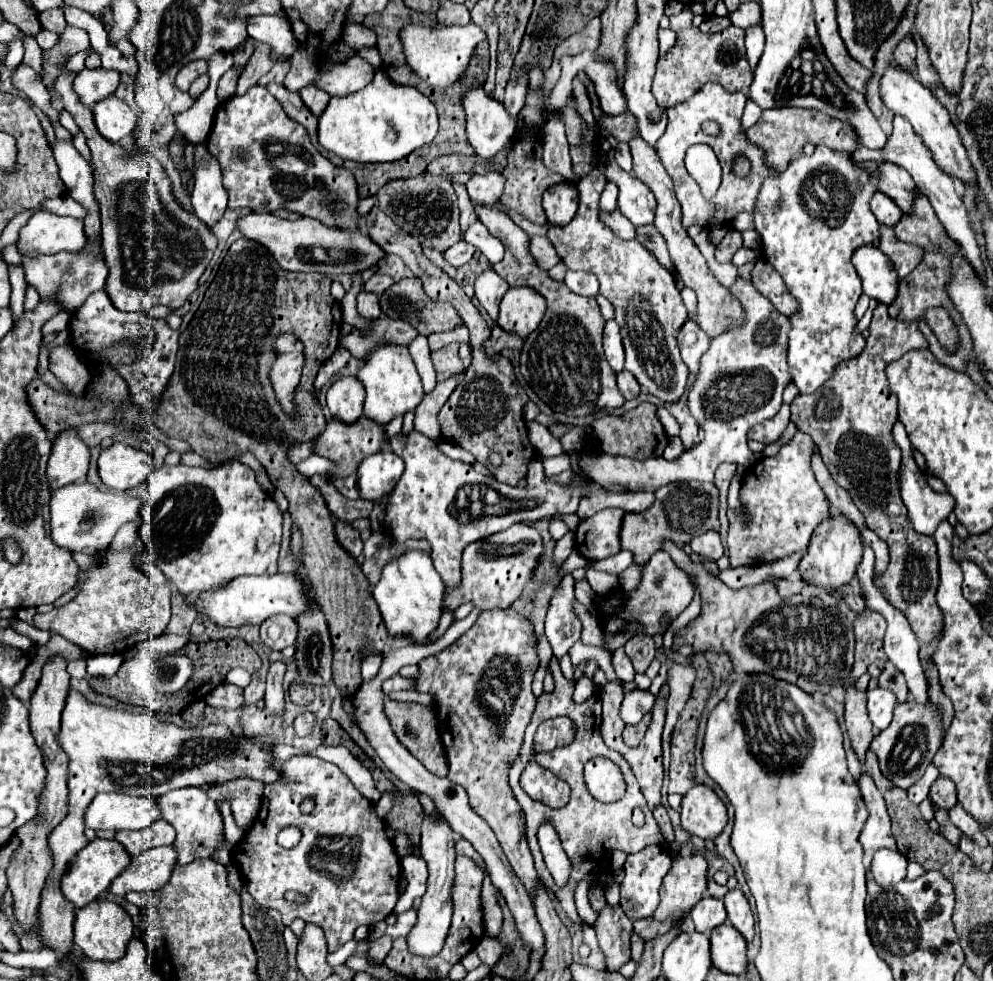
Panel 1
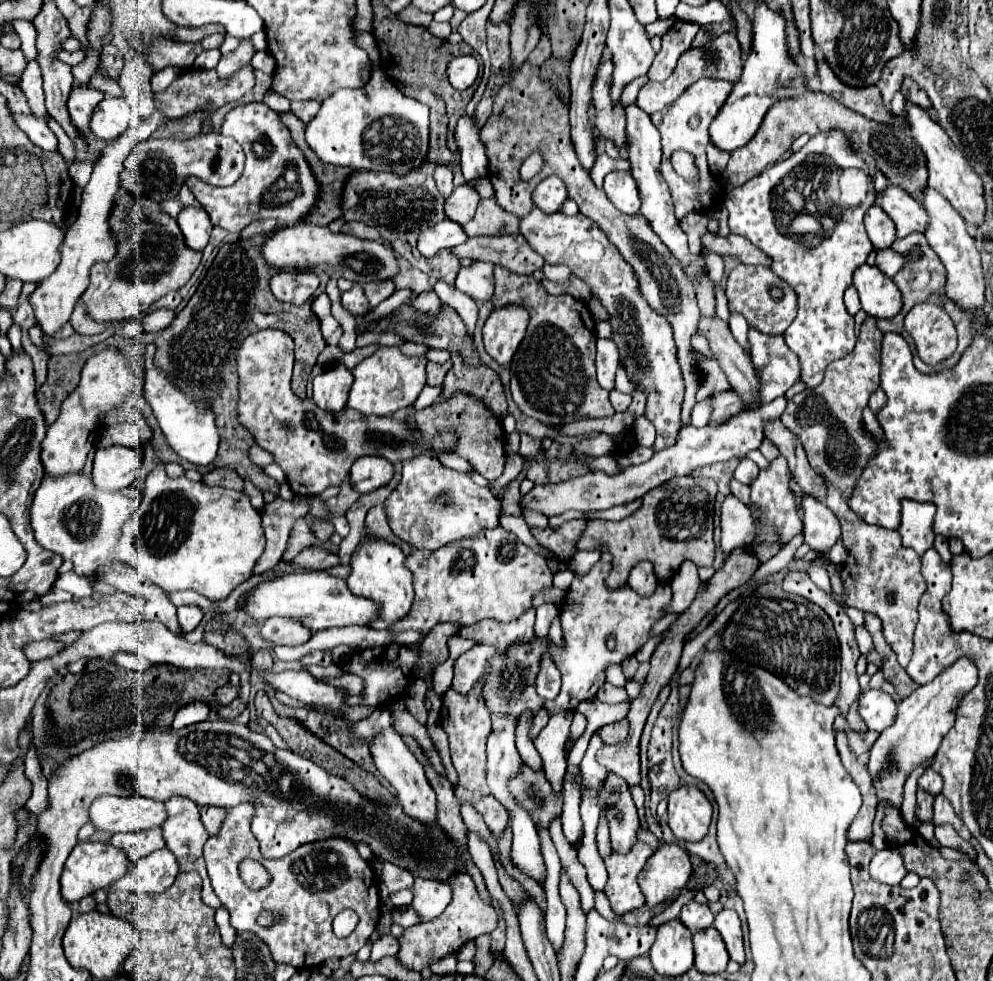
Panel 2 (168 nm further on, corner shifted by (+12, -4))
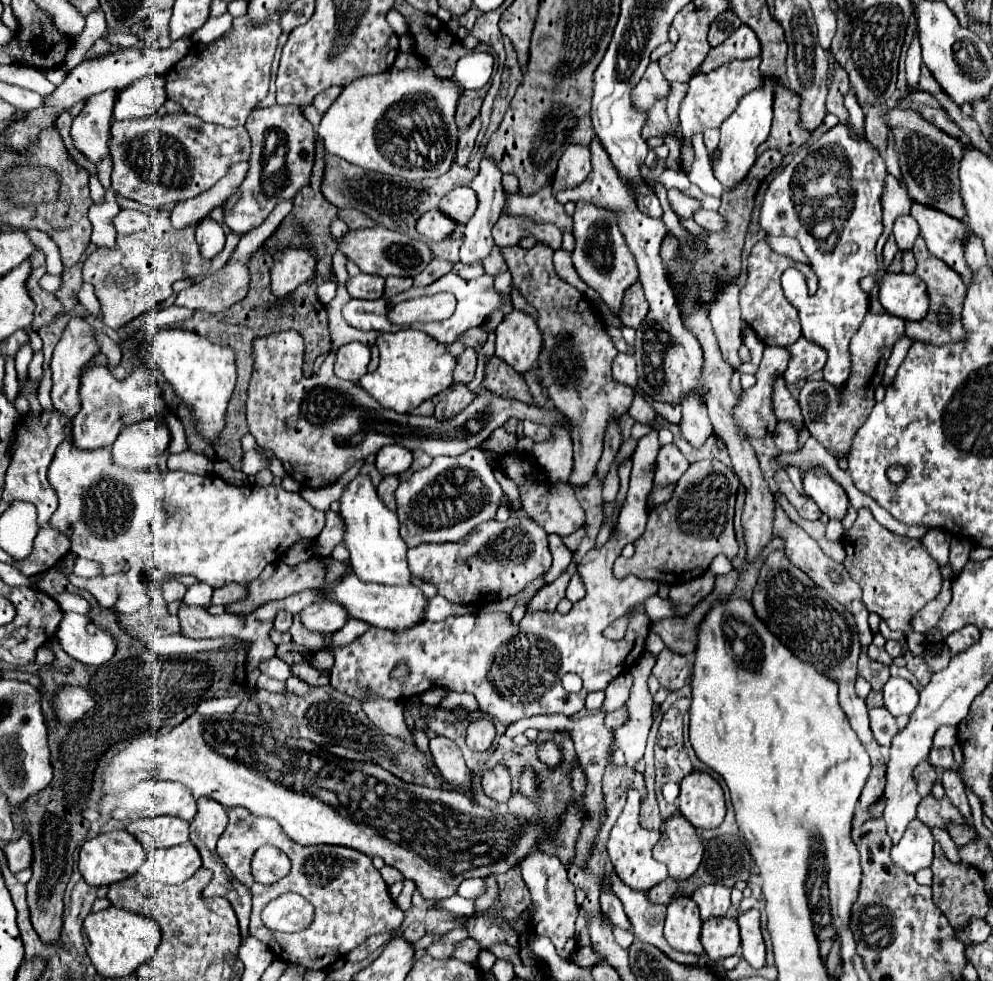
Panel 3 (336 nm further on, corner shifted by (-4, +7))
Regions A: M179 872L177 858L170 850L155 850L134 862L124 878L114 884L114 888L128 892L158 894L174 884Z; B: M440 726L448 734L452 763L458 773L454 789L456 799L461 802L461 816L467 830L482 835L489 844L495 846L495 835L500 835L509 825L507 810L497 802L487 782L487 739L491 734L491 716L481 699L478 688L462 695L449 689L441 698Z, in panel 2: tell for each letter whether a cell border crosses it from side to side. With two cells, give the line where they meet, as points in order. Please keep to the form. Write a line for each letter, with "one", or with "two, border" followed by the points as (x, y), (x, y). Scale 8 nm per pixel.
A: one
B: two, border (461, 803), (469, 803), (481, 815), (483, 822), (494, 835)

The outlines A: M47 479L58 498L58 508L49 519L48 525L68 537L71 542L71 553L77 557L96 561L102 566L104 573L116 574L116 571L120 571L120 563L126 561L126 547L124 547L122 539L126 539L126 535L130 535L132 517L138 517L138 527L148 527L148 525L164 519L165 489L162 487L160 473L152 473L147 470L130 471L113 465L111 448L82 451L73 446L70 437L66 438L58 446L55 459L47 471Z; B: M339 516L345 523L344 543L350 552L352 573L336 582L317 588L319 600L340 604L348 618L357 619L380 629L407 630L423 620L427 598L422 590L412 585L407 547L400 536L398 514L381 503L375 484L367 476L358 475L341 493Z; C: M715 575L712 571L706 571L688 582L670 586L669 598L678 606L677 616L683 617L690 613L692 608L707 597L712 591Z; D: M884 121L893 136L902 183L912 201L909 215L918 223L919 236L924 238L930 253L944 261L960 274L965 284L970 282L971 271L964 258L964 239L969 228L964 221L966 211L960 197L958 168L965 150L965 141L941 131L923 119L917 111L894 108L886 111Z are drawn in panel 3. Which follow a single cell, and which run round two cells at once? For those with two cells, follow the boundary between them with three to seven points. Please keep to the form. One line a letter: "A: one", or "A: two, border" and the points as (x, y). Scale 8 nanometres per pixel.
A: one
B: two, border (353, 571), (358, 578), (364, 581), (410, 585)
C: one
D: two, border (912, 202), (915, 200), (925, 205), (933, 206), (955, 218), (963, 220)

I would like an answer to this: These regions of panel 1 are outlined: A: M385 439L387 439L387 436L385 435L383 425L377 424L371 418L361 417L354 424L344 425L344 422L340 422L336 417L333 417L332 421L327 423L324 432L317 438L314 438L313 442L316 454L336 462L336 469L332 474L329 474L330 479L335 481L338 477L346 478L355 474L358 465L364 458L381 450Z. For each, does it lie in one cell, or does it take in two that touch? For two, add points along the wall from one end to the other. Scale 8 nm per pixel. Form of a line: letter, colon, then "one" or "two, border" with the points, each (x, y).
A: one

